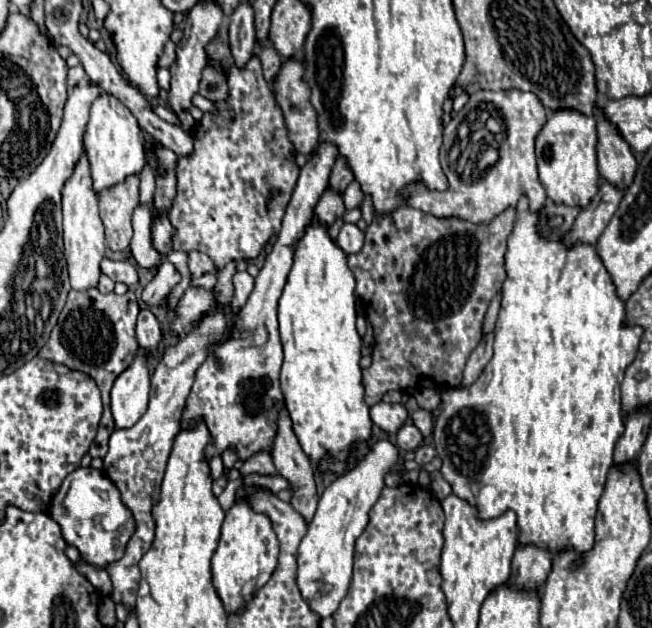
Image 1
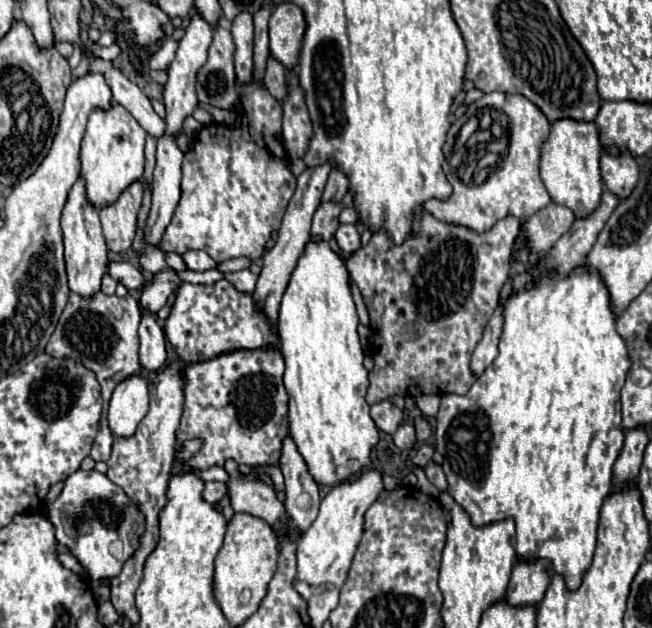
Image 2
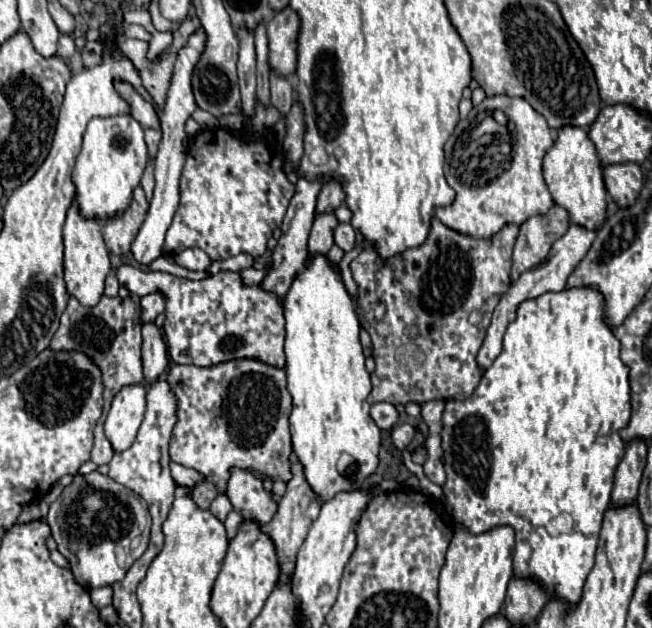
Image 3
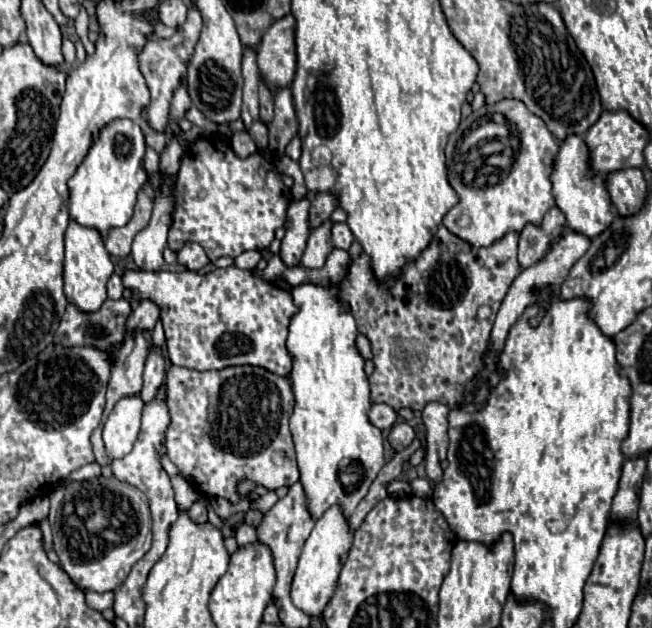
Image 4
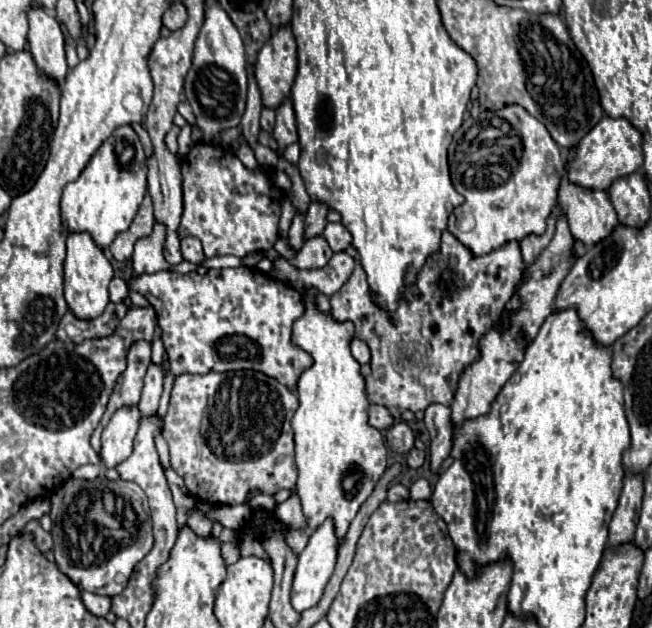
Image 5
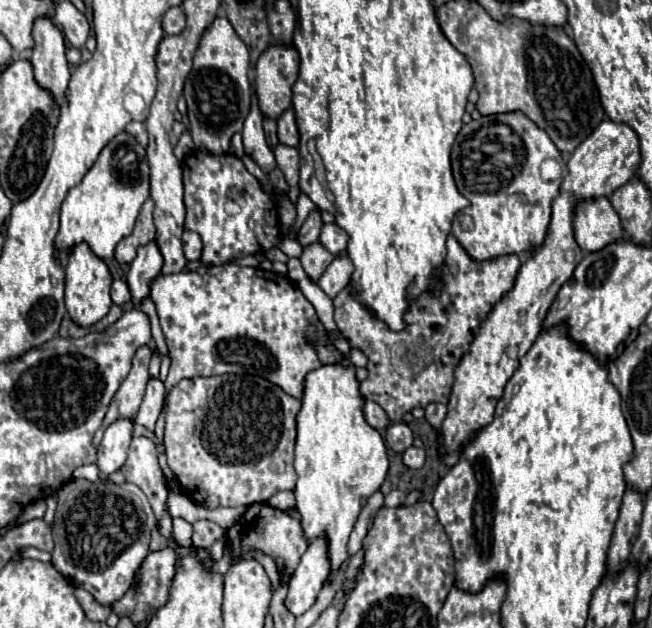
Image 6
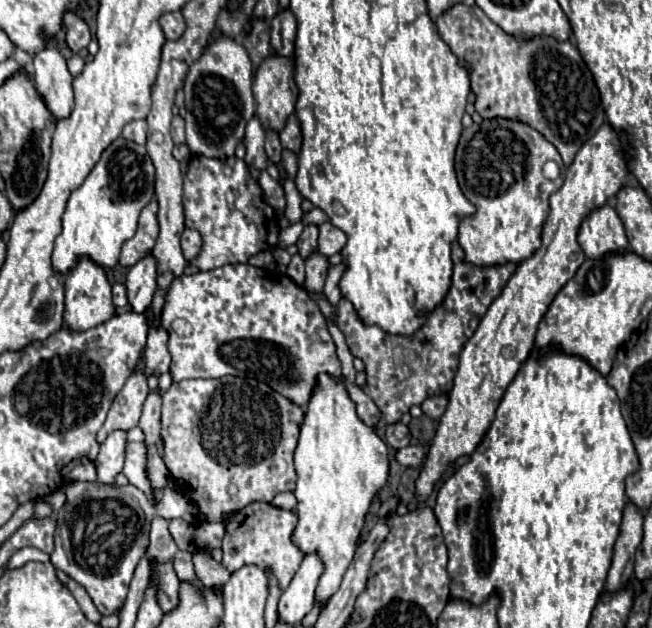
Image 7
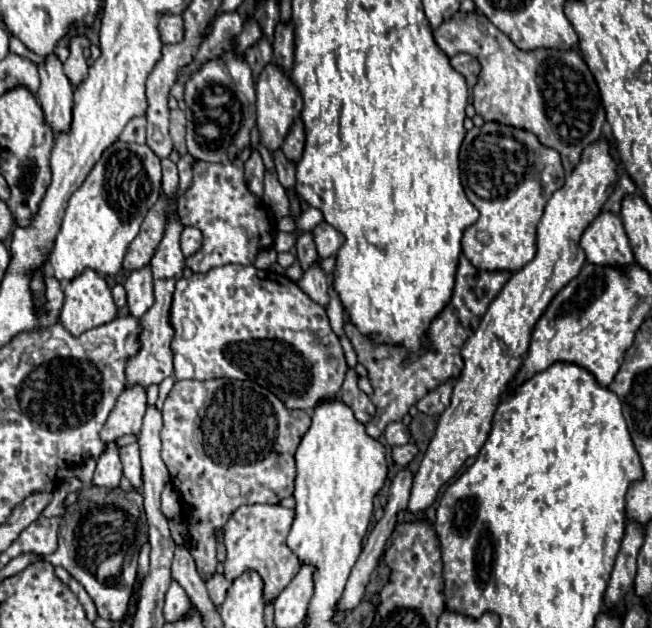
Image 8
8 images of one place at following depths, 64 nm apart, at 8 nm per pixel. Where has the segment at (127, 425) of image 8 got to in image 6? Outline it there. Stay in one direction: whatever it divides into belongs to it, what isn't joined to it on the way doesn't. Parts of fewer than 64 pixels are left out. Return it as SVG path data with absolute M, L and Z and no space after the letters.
M142 346L136 350L134 360L132 360L132 370L126 376L126 380L122 382L122 386L118 388L118 392L114 394L110 408L106 412L104 424L102 428L96 432L94 436L94 444L98 446L104 436L104 428L108 428L108 424L124 418L124 420L134 420L136 412L140 408L140 400L144 398L144 388L148 384L148 364L150 364L150 356L152 356L152 348L150 346Z

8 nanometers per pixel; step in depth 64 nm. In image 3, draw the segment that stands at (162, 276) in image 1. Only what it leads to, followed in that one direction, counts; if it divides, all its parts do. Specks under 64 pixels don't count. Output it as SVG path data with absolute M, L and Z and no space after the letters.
M148 294L140 300L140 320L142 320L142 324L154 322L160 312L164 312L162 294Z

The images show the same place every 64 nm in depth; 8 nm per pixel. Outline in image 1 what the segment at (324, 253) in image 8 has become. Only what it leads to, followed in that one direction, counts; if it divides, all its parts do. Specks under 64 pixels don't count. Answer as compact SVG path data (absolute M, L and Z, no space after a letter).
M344 224L340 228L340 234L336 238L338 246L346 252L346 254L354 254L354 252L360 252L362 250L362 244L364 244L364 232L358 230L356 224Z

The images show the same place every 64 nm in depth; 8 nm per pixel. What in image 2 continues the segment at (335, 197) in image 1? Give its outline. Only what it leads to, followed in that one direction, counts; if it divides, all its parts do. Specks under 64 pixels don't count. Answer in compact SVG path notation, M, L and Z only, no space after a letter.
M332 202L320 204L316 214L314 214L314 220L312 220L310 238L328 242L334 236L338 224L340 224L338 222L338 214L340 214L340 204L332 204Z

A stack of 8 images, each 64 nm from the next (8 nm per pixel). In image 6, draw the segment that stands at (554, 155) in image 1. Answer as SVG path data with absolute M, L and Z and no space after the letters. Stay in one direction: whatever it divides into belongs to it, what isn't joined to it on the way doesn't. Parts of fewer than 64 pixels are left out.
M608 198L586 200L574 212L574 236L582 250L598 252L600 248L622 240L624 230Z

